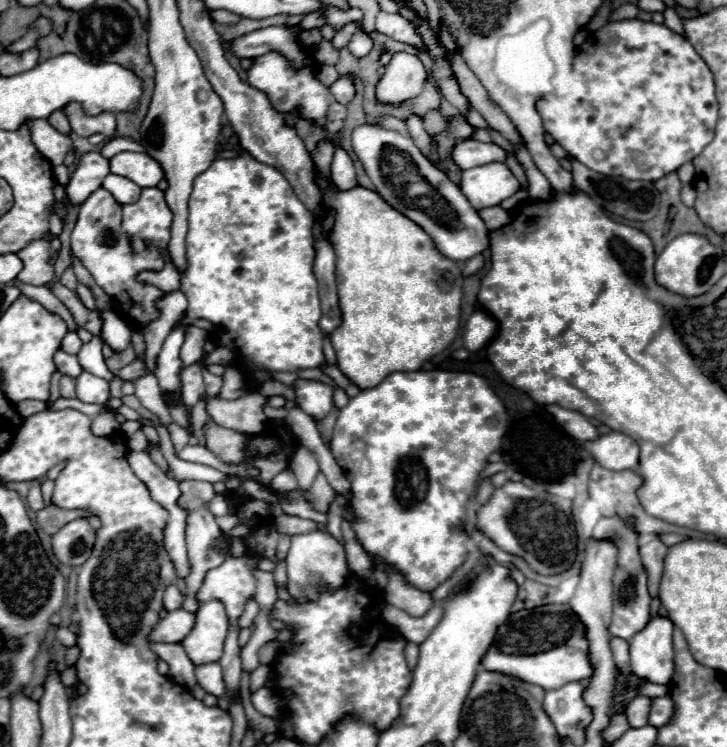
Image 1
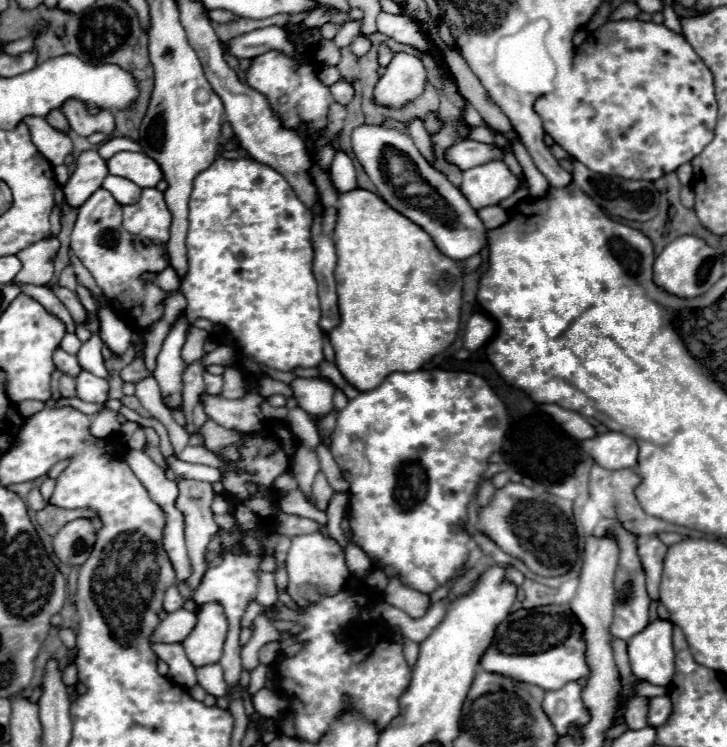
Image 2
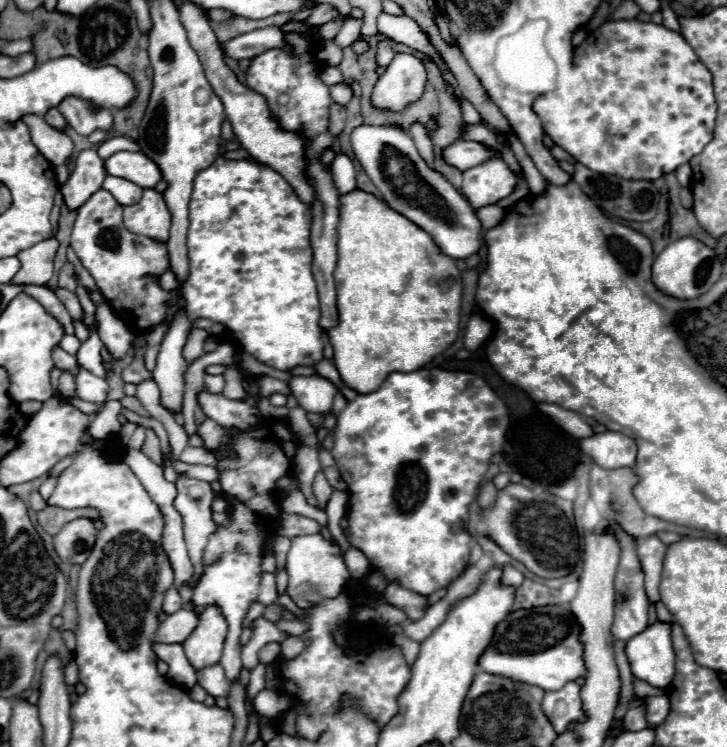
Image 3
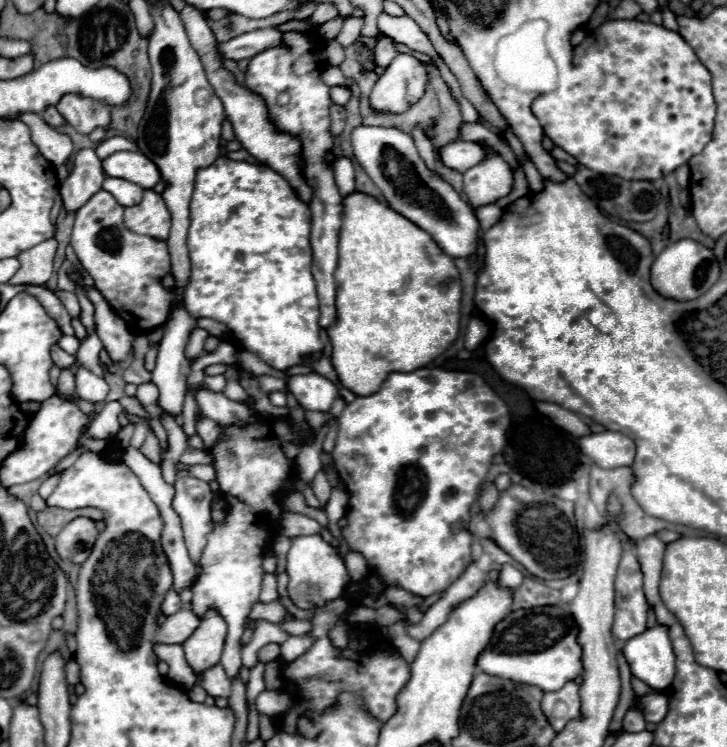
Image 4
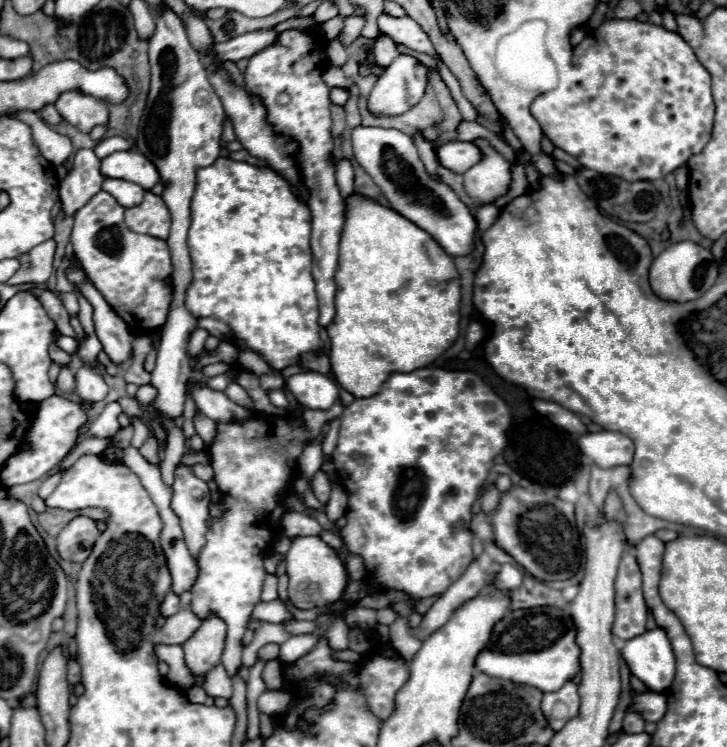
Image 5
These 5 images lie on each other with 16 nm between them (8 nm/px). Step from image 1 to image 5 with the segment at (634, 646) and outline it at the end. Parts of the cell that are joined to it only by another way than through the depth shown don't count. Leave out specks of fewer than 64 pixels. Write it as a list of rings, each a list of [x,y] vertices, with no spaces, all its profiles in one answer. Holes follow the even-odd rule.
[[[656,626],[628,640],[622,648],[630,672],[650,690],[666,692],[674,680],[674,652],[664,628]]]

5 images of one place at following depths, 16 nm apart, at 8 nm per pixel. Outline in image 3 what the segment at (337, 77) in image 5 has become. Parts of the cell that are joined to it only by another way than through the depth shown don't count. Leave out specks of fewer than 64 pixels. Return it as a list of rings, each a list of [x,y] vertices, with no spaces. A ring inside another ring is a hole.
[[[324,66],[320,70],[320,80],[326,84],[326,86],[332,86],[332,84],[338,84],[338,82],[344,82],[344,76],[340,74],[340,70],[336,66]]]

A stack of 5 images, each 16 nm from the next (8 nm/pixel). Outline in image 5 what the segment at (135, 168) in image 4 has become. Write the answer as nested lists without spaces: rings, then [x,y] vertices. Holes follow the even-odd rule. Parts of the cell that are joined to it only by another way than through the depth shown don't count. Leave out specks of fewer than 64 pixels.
[[[114,152],[102,160],[102,174],[108,178],[122,178],[150,190],[160,174],[156,166],[140,152]]]

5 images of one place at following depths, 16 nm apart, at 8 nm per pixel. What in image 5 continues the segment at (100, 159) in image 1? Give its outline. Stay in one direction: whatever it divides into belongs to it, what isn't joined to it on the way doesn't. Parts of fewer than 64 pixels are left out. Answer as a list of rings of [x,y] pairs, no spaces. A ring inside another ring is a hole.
[[[78,150],[72,170],[60,182],[60,198],[66,216],[80,210],[102,188],[102,182],[104,176],[100,172],[100,158],[94,150]]]

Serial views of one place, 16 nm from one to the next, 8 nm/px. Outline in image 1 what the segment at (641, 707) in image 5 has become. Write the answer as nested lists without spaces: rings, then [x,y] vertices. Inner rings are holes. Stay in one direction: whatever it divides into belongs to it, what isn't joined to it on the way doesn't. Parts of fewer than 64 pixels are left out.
[[[664,696],[664,698],[654,698],[652,702],[652,712],[650,712],[650,724],[654,726],[664,726],[672,720],[674,716],[674,704],[672,704],[672,698],[670,696]]]

